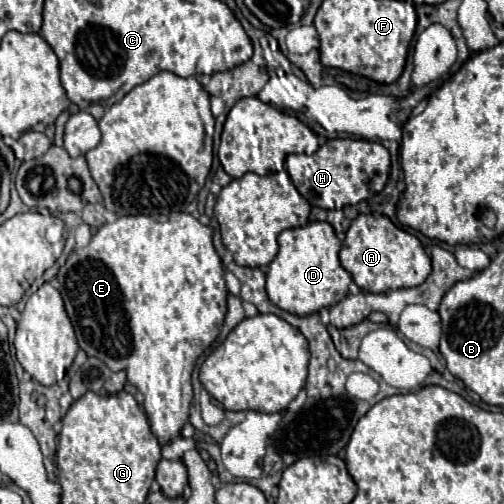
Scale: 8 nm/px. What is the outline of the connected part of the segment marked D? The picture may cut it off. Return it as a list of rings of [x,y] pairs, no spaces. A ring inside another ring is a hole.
[[[314,221],[310,225],[282,231],[278,237],[280,251],[266,273],[266,293],[280,309],[308,317],[324,307],[332,307],[348,295],[352,275],[340,265],[340,241],[330,223]]]

